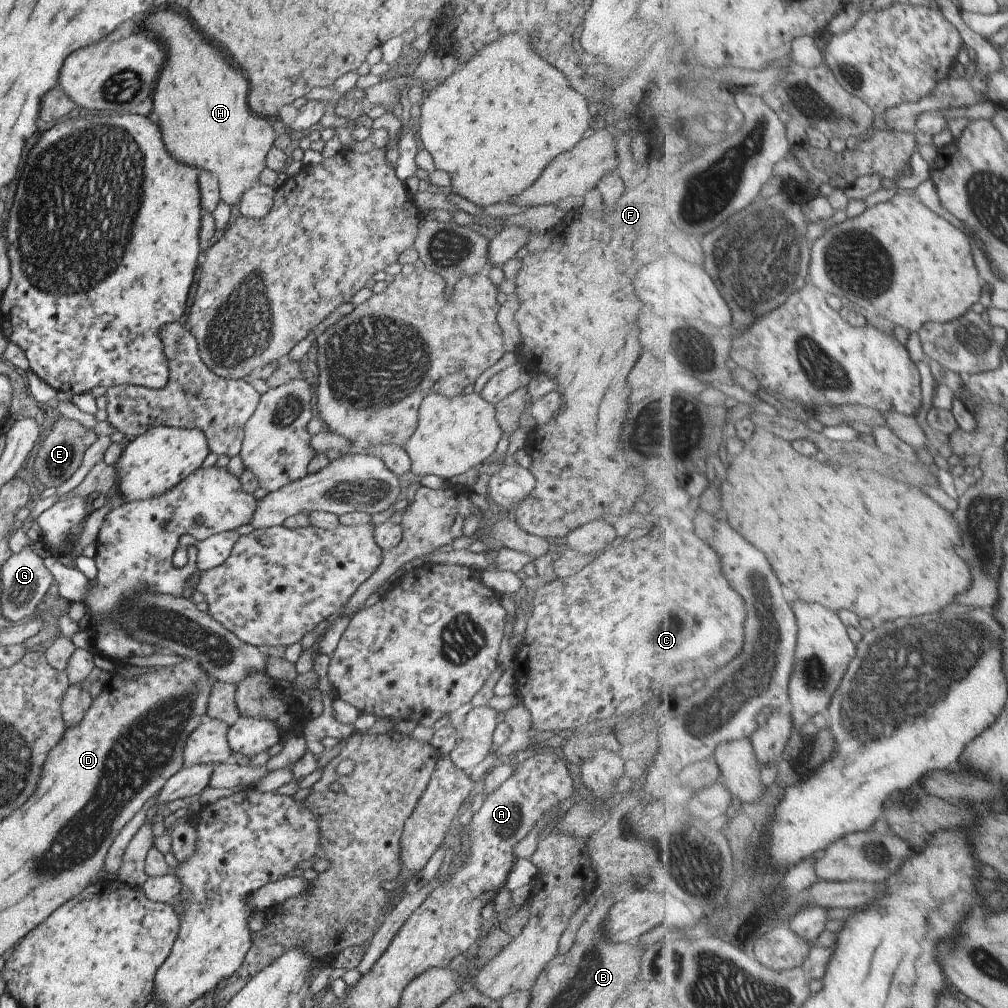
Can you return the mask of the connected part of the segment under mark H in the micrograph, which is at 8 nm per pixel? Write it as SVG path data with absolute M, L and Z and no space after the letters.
M171 8L159 10L147 18L145 26L167 46L165 64L161 66L153 88L153 114L157 116L157 122L161 126L165 150L169 150L169 154L181 162L211 170L219 180L221 200L230 207L240 200L241 193L258 184L257 176L266 167L264 162L267 151L276 138L272 125L265 118L251 114L251 110L247 108L247 80L241 76L239 70L227 64L221 52L211 46L183 14L173 12Z

